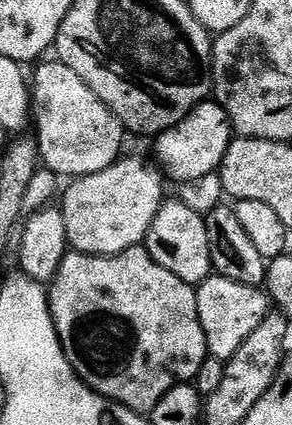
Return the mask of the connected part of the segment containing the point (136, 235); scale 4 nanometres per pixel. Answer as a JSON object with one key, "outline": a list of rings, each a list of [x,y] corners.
{"outline":[[[138,158],[121,160],[92,176],[71,181],[61,195],[66,241],[79,254],[119,254],[146,241],[152,220],[162,207],[164,178],[153,165],[145,166]]]}

